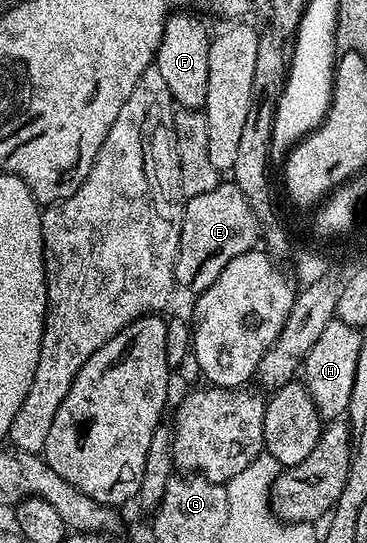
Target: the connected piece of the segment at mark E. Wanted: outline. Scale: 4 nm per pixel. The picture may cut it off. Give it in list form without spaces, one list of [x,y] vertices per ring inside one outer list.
[[[222,181],[210,193],[198,193],[184,203],[182,237],[176,254],[177,284],[191,293],[210,289],[234,257],[253,250],[262,235],[262,224],[235,183]]]

